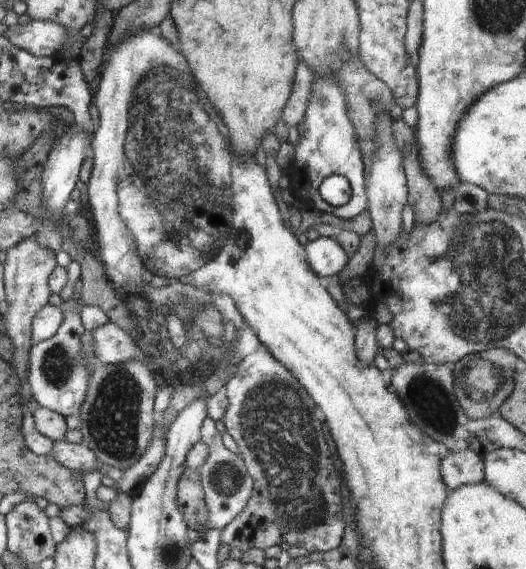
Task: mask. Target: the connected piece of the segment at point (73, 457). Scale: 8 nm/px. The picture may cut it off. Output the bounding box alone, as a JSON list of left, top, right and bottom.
[51,439,101,475]

